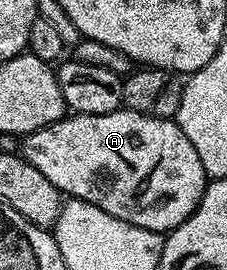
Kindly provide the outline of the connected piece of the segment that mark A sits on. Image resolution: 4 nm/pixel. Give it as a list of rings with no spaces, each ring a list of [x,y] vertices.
[[[121,108],[109,114],[77,114],[72,112],[63,118],[59,118],[54,124],[50,124],[46,128],[38,128],[38,132],[23,135],[21,142],[24,143],[18,147],[18,150],[22,157],[34,168],[38,168],[38,172],[42,172],[42,176],[46,176],[46,180],[50,180],[50,184],[54,184],[54,188],[58,188],[61,195],[68,198],[81,198],[84,202],[102,208],[102,212],[110,212],[110,216],[118,216],[118,220],[126,220],[138,228],[146,228],[147,230],[167,232],[178,228],[178,224],[182,224],[196,211],[196,206],[204,195],[204,188],[210,181],[202,168],[202,160],[198,160],[198,152],[194,149],[194,144],[190,144],[190,140],[186,140],[182,128],[175,120],[146,116],[133,110]]]

